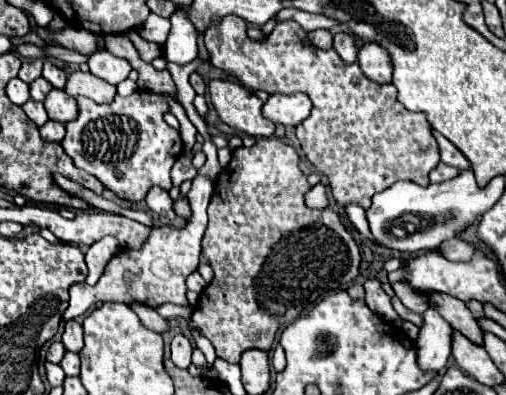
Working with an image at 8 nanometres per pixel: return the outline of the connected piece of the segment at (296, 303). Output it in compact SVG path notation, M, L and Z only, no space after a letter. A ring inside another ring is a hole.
M213 79L207 87L219 119L257 139L253 147L235 149L229 165L217 175L215 193L207 209L209 223L203 235L203 257L213 267L213 281L201 291L199 305L191 315L193 325L213 343L217 357L223 357L229 363L239 363L241 353L247 349L269 351L279 327L295 321L301 311L309 311L313 299L317 303L327 297L329 291L347 289L359 275L361 253L333 209L309 209L305 205L305 193L311 187L297 165L299 155L291 145L271 137L275 125L261 115L263 103L253 91L223 79Z

